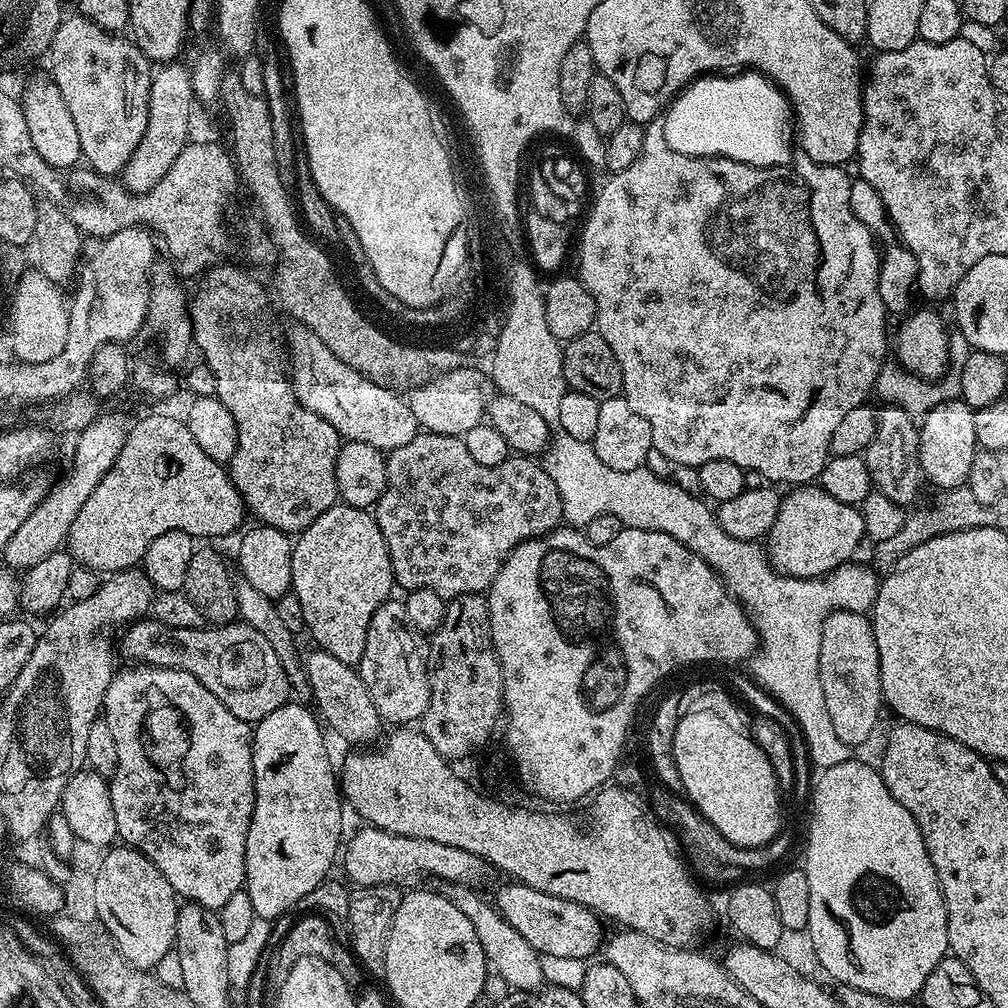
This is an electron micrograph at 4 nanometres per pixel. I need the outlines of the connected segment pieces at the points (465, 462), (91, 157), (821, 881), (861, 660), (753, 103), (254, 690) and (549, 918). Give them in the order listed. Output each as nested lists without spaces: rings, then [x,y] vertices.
[[[420,430],[417,431],[414,438],[410,438],[410,442],[406,442],[406,446],[398,446],[391,449],[387,453],[386,459],[388,462],[388,486],[374,505],[374,515],[378,522],[378,530],[382,530],[382,538],[386,542],[386,550],[390,554],[392,579],[399,587],[401,584],[404,590],[408,592],[422,590],[423,588],[434,590],[434,594],[441,596],[445,602],[454,599],[456,596],[465,596],[475,592],[487,593],[488,588],[498,574],[498,570],[502,570],[502,566],[507,562],[508,556],[519,544],[531,540],[533,536],[545,536],[546,533],[553,532],[554,529],[561,527],[564,520],[562,498],[558,494],[558,486],[554,486],[553,480],[550,479],[550,474],[546,474],[543,463],[527,456],[512,454],[509,455],[506,462],[502,462],[498,466],[493,468],[482,466],[471,456],[470,450],[466,450],[464,441],[460,436],[447,436],[446,434]]]
[[[73,14],[64,19],[58,26],[58,34],[54,34],[54,42],[48,47],[46,53],[46,61],[52,69],[50,75],[52,81],[58,86],[58,91],[62,93],[62,98],[66,102],[70,114],[74,117],[74,126],[78,129],[78,142],[80,143],[80,154],[83,163],[91,168],[100,176],[116,178],[124,171],[124,167],[130,162],[130,154],[134,154],[134,150],[138,146],[138,142],[142,142],[142,134],[146,134],[146,118],[148,117],[148,103],[150,102],[150,86],[152,85],[152,77],[154,75],[153,65],[142,54],[142,50],[131,39],[125,38],[123,35],[115,32],[107,32],[102,30],[94,22],[90,22],[82,15]]]
[[[849,758],[846,762],[842,762],[838,766],[830,766],[823,769],[819,773],[820,781],[815,781],[814,787],[811,789],[810,805],[812,804],[812,821],[808,824],[808,849],[804,852],[804,861],[802,867],[806,874],[806,882],[810,882],[810,922],[806,929],[806,936],[812,939],[812,952],[816,955],[816,960],[836,979],[837,985],[845,984],[846,986],[858,986],[858,990],[866,990],[869,994],[878,994],[878,998],[886,998],[887,1000],[910,1000],[915,1001],[920,995],[922,986],[926,982],[930,970],[934,970],[934,966],[938,966],[938,962],[942,962],[942,958],[949,955],[948,946],[948,915],[946,914],[946,906],[944,905],[944,895],[940,889],[938,882],[938,874],[934,870],[934,862],[930,862],[930,854],[926,850],[926,842],[922,838],[922,830],[918,830],[918,822],[914,822],[914,814],[910,814],[910,810],[906,810],[906,806],[902,806],[902,802],[898,802],[898,798],[894,798],[894,794],[890,794],[890,790],[886,786],[886,782],[880,777],[879,771],[875,767],[872,768],[868,764],[856,758]]]
[[[832,612],[829,614],[822,630],[822,654],[818,654],[818,670],[822,678],[822,694],[826,694],[826,711],[830,713],[830,723],[834,725],[838,738],[842,738],[842,742],[846,742],[849,746],[866,743],[880,720],[884,695],[878,646],[874,638],[872,621],[865,613]]]
[[[746,70],[732,75],[703,76],[694,80],[671,101],[663,117],[662,131],[668,146],[676,153],[682,153],[684,156],[703,156],[705,158],[722,156],[729,160],[740,161],[743,164],[754,165],[756,168],[781,167],[791,163],[792,144],[794,148],[794,113],[787,97],[771,80],[755,70]]]
[[[141,618],[134,624],[129,624],[123,629],[124,637],[118,640],[118,648],[122,653],[124,651],[125,661],[135,662],[137,665],[149,664],[152,668],[173,668],[174,670],[186,670],[186,674],[194,674],[194,678],[198,678],[198,682],[202,682],[202,686],[206,686],[206,690],[210,690],[210,694],[214,694],[214,698],[218,698],[218,702],[222,702],[222,706],[226,706],[226,710],[230,710],[230,714],[234,714],[234,718],[242,718],[250,726],[259,724],[262,718],[266,718],[266,714],[274,714],[274,710],[278,710],[290,700],[290,685],[286,678],[286,670],[282,670],[282,662],[278,662],[278,654],[271,648],[262,638],[262,634],[258,630],[254,630],[250,625],[243,622],[233,622],[230,624],[222,624],[219,626],[201,626],[199,628],[171,628],[162,622],[151,618]]]
[[[504,882],[496,892],[494,906],[530,946],[541,954],[554,954],[554,958],[578,958],[587,961],[601,951],[606,940],[605,925],[601,917],[591,912],[578,902],[570,902],[566,898],[554,898],[554,894],[542,894],[542,890],[534,890],[525,884]]]

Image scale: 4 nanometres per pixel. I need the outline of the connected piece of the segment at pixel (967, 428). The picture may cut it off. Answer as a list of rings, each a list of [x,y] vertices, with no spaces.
[[[957,398],[938,404],[922,416],[918,424],[918,459],[925,481],[937,484],[940,490],[967,485],[970,466],[978,450],[974,434],[974,409]]]

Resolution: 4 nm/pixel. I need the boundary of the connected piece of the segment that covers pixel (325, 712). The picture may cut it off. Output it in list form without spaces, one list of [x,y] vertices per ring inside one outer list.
[[[317,647],[315,651],[309,656],[305,655],[303,661],[319,719],[329,729],[332,727],[342,739],[349,740],[352,746],[368,746],[379,741],[382,721],[374,706],[374,698],[370,698],[370,690],[366,690],[366,682],[362,682],[359,671],[353,665],[334,658],[334,654],[322,647]]]

